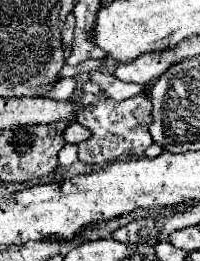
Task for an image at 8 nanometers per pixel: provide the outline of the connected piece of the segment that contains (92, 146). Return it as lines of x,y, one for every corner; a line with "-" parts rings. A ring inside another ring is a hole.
91,81
83,84
82,90
92,92
100,96
98,102
82,108
78,112
78,122
90,130
90,138
84,140
82,144
78,144
78,160
84,164
98,164
98,166
106,166
110,162
116,160
124,160
124,158
138,158
146,152
148,146
152,146
152,136
148,132
150,126
150,100
146,94
138,94
134,98
116,102
110,98
102,96
102,89

